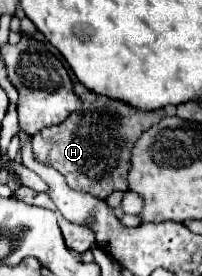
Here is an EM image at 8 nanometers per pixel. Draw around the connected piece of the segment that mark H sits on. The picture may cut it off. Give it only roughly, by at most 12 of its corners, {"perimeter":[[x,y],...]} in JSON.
{"perimeter":[[73,84],[83,110],[33,136],[71,190],[125,192],[131,148],[165,112]]}

